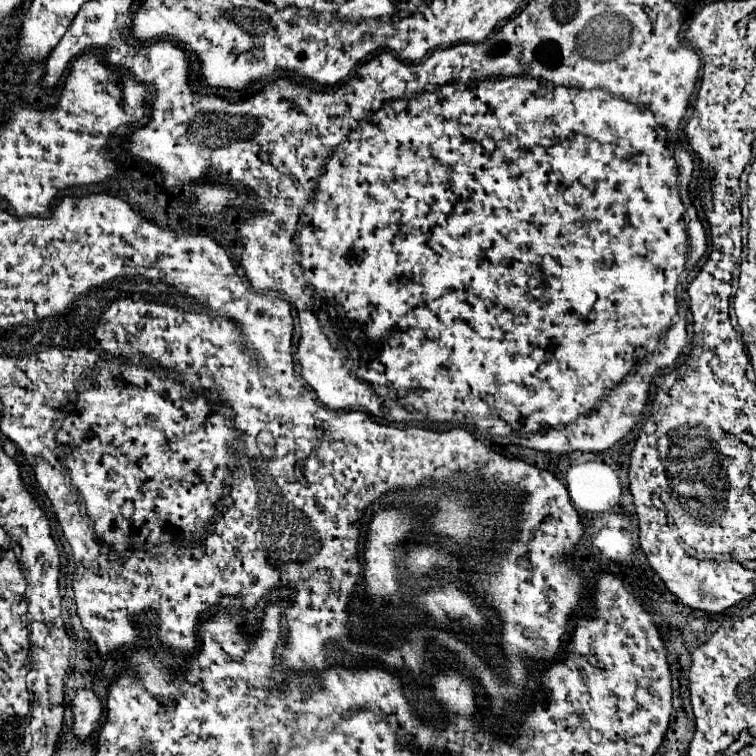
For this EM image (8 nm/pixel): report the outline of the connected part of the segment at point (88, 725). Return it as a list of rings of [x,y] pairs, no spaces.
[[[81,688],[75,692],[71,712],[73,712],[73,734],[77,736],[77,740],[83,742],[95,730],[101,718],[101,702],[93,690]]]

